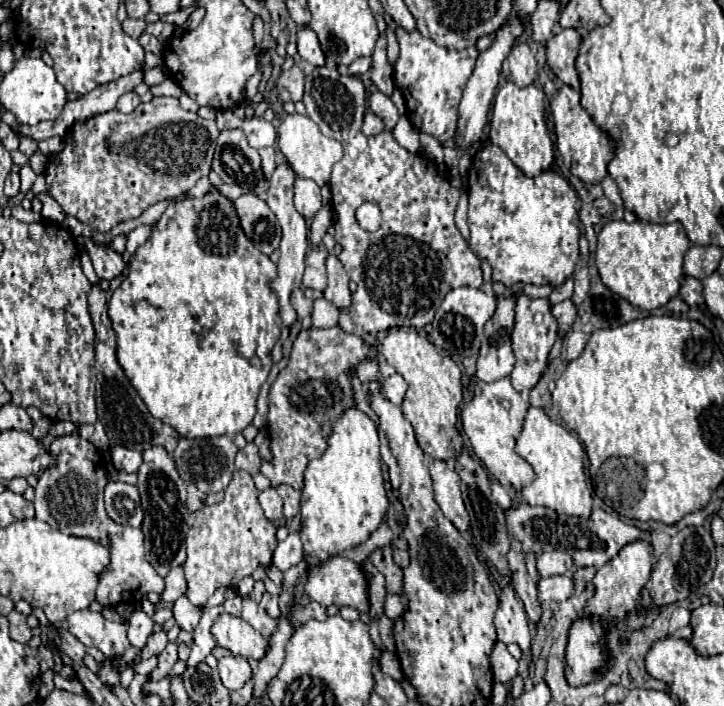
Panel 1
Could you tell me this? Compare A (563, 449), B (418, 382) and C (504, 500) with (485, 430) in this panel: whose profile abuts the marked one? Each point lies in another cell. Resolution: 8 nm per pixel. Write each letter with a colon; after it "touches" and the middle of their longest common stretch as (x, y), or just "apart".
A: touches (522, 456)
B: touches (459, 422)
C: touches (500, 483)

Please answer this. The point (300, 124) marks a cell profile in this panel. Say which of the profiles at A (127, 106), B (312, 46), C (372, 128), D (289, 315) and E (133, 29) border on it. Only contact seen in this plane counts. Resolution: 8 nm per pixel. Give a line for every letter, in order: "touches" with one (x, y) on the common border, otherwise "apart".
A: apart
B: apart
C: apart
D: touches (290, 167)
E: apart

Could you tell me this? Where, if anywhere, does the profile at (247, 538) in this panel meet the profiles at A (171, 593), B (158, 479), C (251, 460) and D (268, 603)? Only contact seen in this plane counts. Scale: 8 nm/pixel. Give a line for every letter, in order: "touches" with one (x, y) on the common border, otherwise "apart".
A: touches (185, 580)
B: touches (185, 539)
C: touches (244, 470)
D: apart

